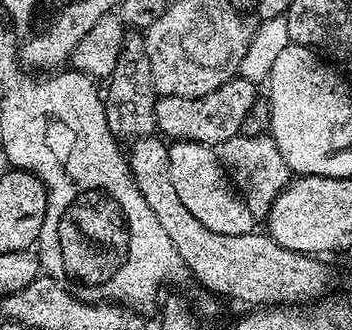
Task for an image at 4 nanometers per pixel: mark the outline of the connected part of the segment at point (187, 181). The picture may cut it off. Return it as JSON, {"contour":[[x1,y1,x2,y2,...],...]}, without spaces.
{"contour":[[201,146,177,149,172,156,170,177,174,179,174,188,178,191,178,200,182,200,182,208,190,212,190,220,194,220,198,228,207,228,210,232,222,232,222,236,253,233,252,215,248,213,241,199,234,193,233,187,226,181,220,159,213,151,203,150]]}

